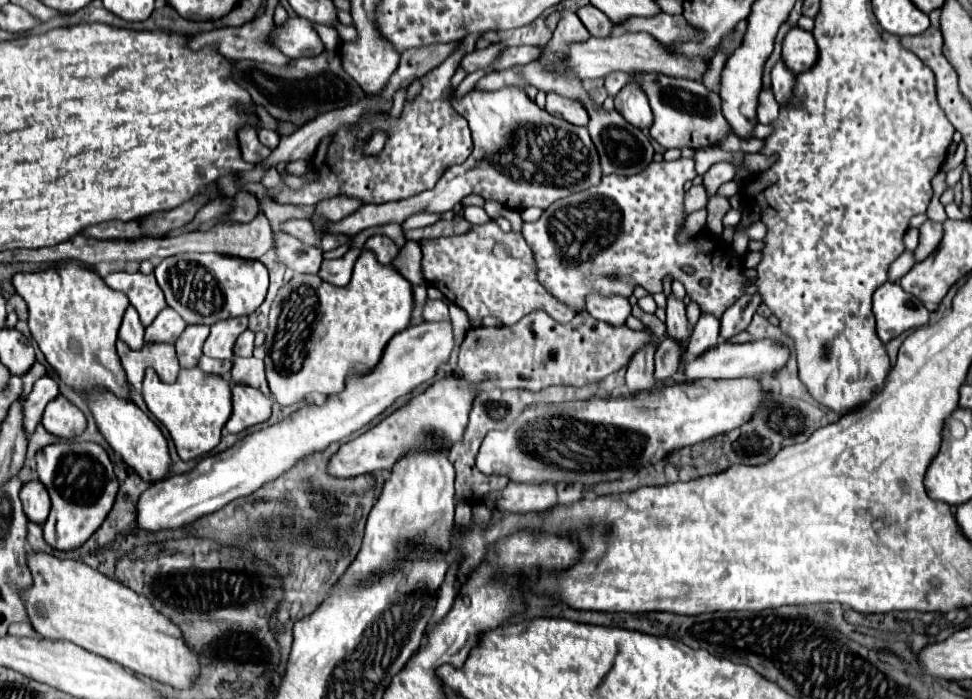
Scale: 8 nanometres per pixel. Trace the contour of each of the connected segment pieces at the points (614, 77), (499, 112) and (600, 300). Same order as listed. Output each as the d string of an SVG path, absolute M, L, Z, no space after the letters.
M611 73L611 75L605 77L605 89L611 97L615 97L627 81L631 81L631 77L627 73Z
M473 89L463 97L451 97L451 105L459 115L467 119L471 127L475 149L467 157L467 161L449 167L449 171L445 171L437 181L435 189L395 203L363 205L339 223L329 221L329 233L357 235L367 227L379 227L391 221L403 223L417 211L445 213L471 193L477 193L485 199L495 199L515 211L523 211L525 207L547 209L557 199L585 191L601 181L599 155L597 151L593 151L593 141L587 127L567 123L565 119L547 113L535 101L531 101L523 89Z
M591 293L585 299L585 307L587 307L587 311L595 319L611 323L611 325L623 325L625 319L631 313L629 299L625 299L621 295L599 295L599 293Z

